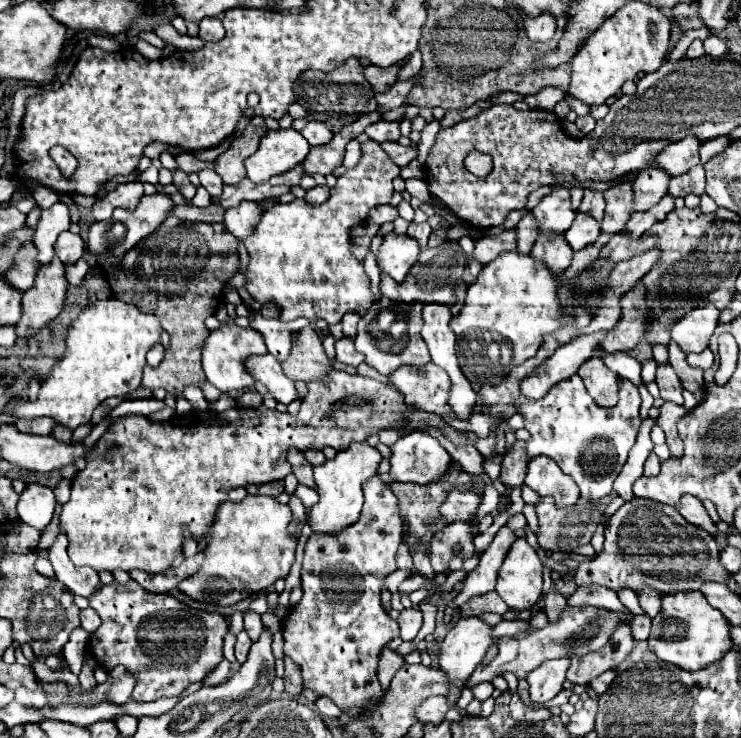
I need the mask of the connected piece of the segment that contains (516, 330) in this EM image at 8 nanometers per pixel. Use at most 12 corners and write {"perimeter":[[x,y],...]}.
{"perimeter":[[517,252],[483,266],[459,338],[475,328],[513,346],[513,364],[575,322],[559,278]]}

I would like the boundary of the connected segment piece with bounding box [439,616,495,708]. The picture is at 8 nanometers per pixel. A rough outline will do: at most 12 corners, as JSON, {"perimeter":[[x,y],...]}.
{"perimeter":[[459,618],[439,650],[457,706],[471,672],[493,644],[491,626]]}

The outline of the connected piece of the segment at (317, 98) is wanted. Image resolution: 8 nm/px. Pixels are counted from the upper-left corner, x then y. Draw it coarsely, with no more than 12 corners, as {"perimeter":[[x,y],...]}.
{"perimeter":[[357,58],[303,72],[295,102],[308,120],[343,128],[377,108]]}

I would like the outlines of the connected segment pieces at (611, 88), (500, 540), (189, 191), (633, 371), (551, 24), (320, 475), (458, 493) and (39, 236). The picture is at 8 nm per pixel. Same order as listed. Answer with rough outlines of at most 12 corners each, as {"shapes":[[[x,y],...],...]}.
{"shapes":[[[629,2],[571,62],[567,96],[605,104],[655,72],[671,22]],[[503,526],[467,574],[455,608],[469,598],[495,590],[497,572],[511,544],[513,530]],[[181,172],[173,174],[177,190],[191,200],[197,188],[189,180],[181,180]],[[623,352],[605,354],[609,370],[641,386],[641,364]],[[551,14],[523,16],[533,42],[547,42],[555,32]],[[355,442],[313,468],[315,534],[359,520],[381,454]],[[453,488],[441,504],[445,524],[467,522],[481,498]],[[61,200],[41,212],[33,244],[39,266],[55,256],[53,244],[71,224]]]}

